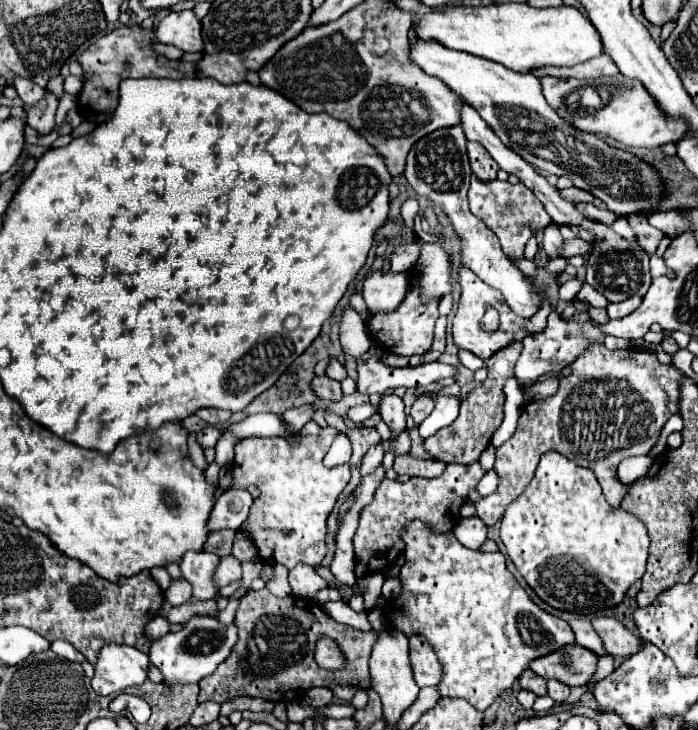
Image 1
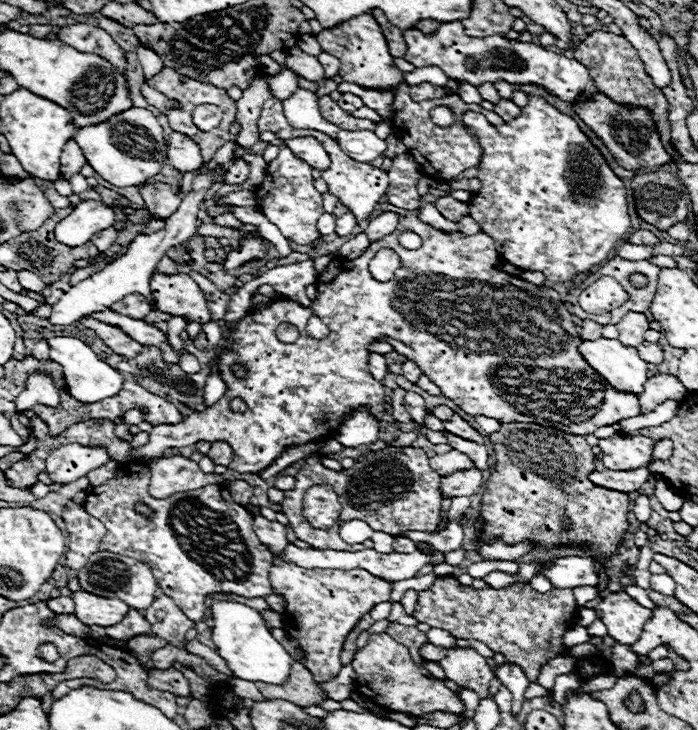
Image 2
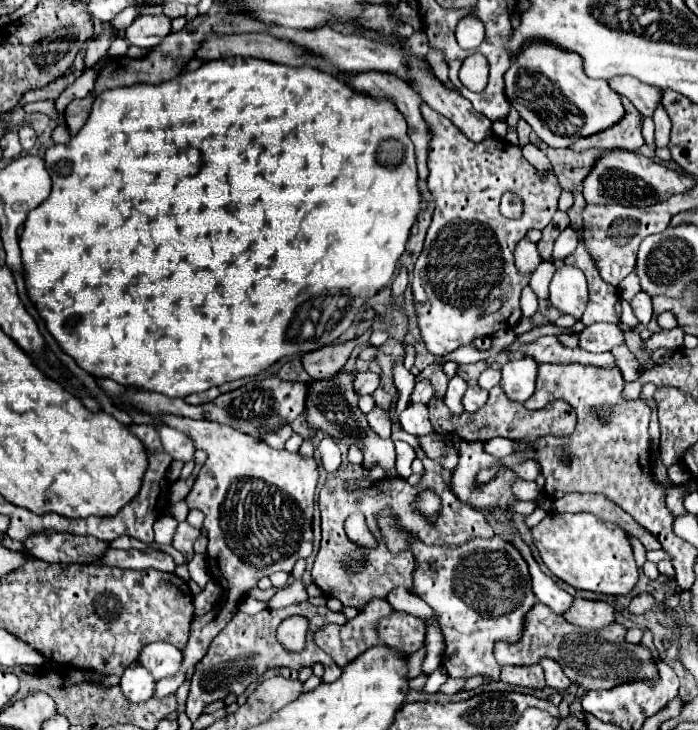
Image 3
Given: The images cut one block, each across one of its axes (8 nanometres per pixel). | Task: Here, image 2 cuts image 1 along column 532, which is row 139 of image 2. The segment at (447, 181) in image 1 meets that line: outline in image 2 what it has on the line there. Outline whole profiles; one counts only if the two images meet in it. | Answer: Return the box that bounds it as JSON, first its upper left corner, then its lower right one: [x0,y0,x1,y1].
[284,136,330,170]

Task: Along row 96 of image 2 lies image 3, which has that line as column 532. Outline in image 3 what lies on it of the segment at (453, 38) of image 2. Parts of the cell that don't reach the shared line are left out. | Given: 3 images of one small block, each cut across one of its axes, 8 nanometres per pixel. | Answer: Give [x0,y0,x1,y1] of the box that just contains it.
[510,532,574,614]

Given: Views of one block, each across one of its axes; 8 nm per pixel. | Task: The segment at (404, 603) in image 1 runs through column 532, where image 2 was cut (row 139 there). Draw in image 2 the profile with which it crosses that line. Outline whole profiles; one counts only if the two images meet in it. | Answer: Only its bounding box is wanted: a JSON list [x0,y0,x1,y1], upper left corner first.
[574,94,672,170]

